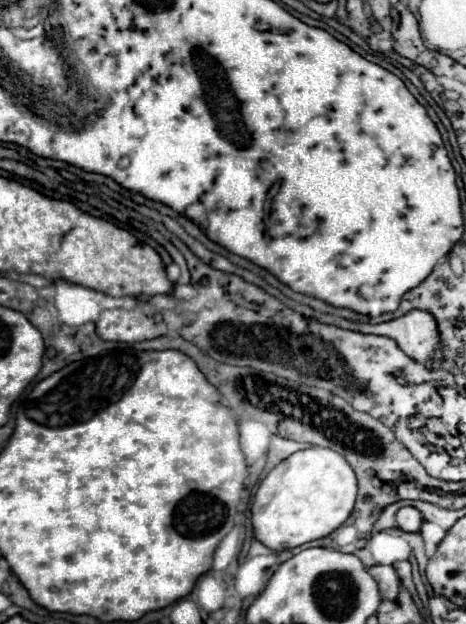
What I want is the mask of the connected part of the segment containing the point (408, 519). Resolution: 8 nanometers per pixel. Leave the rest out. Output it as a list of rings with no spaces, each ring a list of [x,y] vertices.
[[[408,506],[408,508],[400,508],[398,514],[396,514],[396,522],[398,522],[398,528],[402,528],[404,532],[418,532],[420,526],[422,526],[422,514]]]

